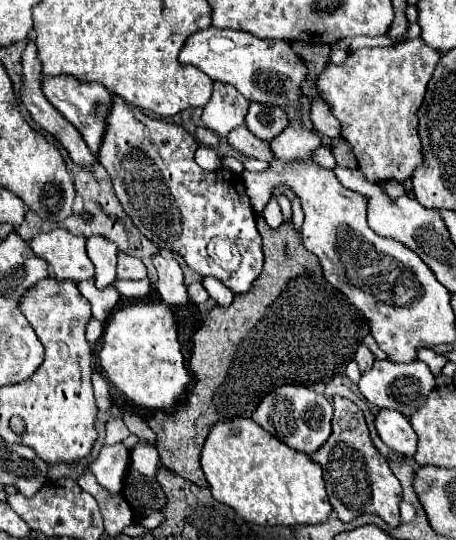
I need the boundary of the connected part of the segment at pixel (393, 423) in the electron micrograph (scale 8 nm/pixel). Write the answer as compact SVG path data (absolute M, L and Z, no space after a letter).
M380 410L376 416L376 430L388 448L408 458L416 454L416 434L406 416L394 410Z

